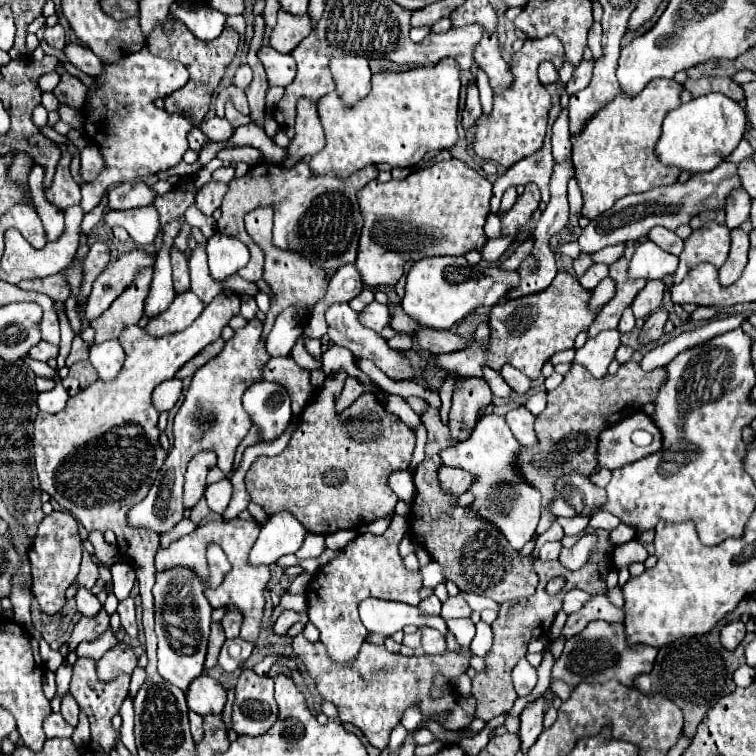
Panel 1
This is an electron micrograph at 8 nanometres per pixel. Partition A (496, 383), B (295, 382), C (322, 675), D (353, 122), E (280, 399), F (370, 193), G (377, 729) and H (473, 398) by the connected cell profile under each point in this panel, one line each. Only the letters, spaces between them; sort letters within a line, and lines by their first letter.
A
B
C G
D
E
F
H

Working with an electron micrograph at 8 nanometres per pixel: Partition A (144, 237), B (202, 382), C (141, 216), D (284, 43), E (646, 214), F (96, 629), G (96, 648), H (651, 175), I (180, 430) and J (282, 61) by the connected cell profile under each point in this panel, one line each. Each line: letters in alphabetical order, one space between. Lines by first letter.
A C
B I
D
E
F
G
H
J

